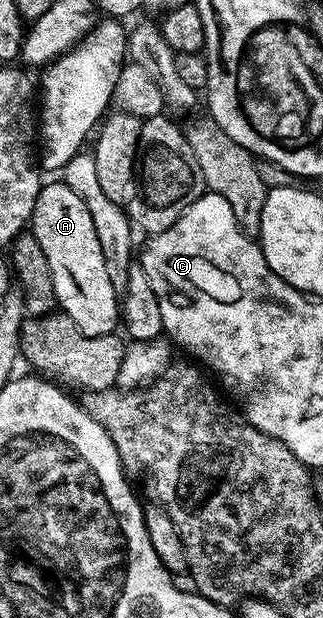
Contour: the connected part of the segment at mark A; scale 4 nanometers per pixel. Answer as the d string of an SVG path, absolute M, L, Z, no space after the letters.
M61 182L43 183L36 198L32 231L36 242L40 242L44 250L44 258L48 258L48 270L52 270L57 307L72 318L84 334L111 335L120 324L120 293L114 289L112 282L108 282L104 250L100 250L100 238L96 238L92 214L88 214L88 206L84 206L80 194Z

